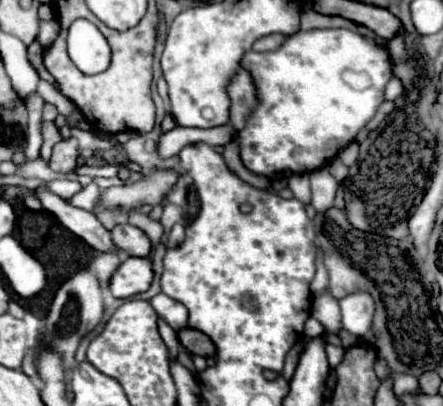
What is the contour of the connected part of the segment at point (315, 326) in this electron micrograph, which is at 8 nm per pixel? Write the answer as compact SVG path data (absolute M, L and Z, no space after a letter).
M308 318L306 326L304 326L304 336L316 338L316 336L322 336L322 334L324 334L322 324L318 324L318 320L314 320L314 318Z

